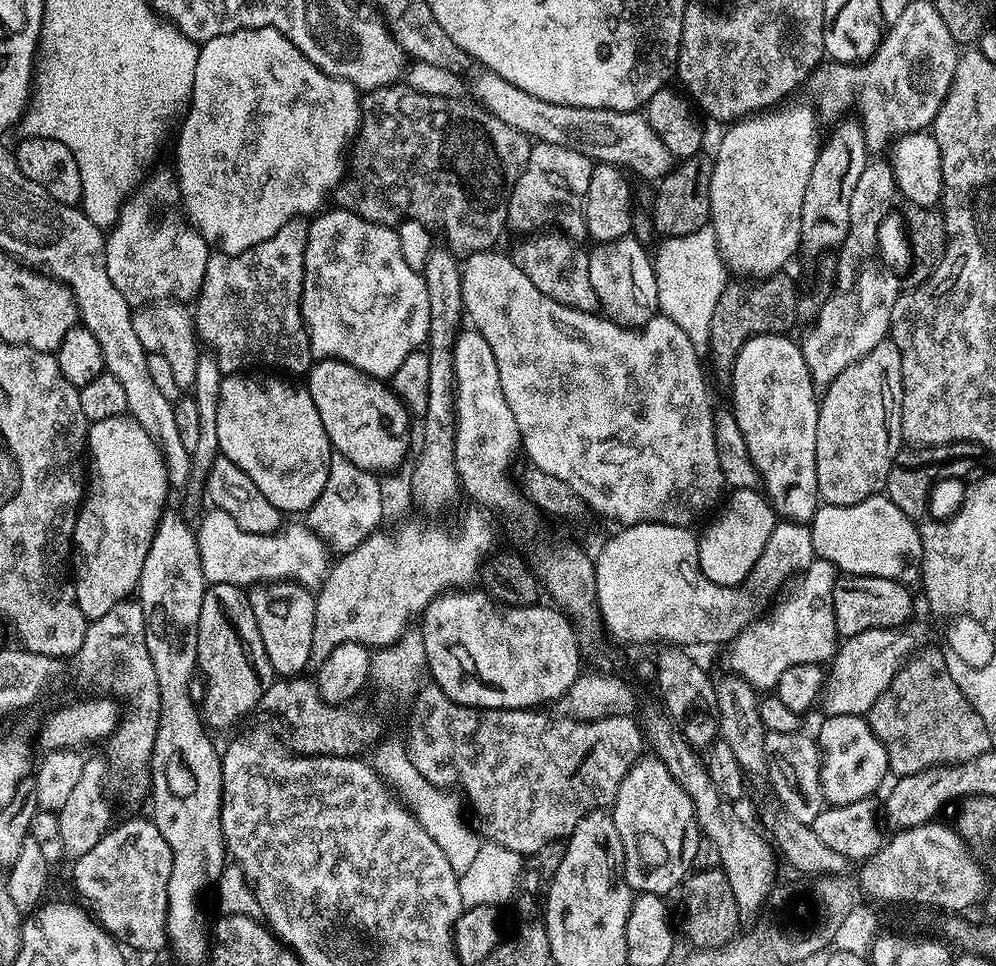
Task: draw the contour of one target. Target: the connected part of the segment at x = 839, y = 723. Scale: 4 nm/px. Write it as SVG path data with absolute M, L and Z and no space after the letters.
M838 714L837 716L824 716L821 719L820 733L815 733L814 739L820 750L820 782L822 794L829 805L837 804L846 806L850 802L858 802L875 797L880 788L884 776L889 775L888 755L886 746L874 734L864 716L851 716L850 714Z

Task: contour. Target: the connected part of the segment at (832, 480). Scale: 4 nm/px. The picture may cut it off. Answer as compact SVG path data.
M885 338L858 361L851 364L834 382L823 389L818 403L818 430L816 431L816 473L818 490L823 503L850 506L866 498L883 493L889 487L888 475L897 463L902 449L902 354L890 338Z

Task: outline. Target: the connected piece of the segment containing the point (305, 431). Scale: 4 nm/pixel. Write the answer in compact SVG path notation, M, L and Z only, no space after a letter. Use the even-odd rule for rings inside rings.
M243 371L234 372L231 375L225 375L222 382L222 390L220 391L220 401L218 402L218 446L222 455L230 458L230 462L234 462L248 475L254 482L254 486L258 486L258 490L262 490L262 494L266 494L266 498L270 498L270 502L274 502L274 506L278 506L281 514L288 512L307 513L309 508L314 506L314 502L318 498L318 494L322 494L322 486L326 486L326 478L330 470L330 462L334 455L334 449L330 438L326 434L326 426L322 424L322 417L318 412L318 406L314 404L314 398L308 393L307 387L303 383L295 384L295 379L283 380L283 375L272 374L276 376L246 376Z

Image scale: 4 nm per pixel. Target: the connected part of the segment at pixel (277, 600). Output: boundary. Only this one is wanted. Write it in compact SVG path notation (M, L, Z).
M274 580L255 585L250 599L254 618L258 618L258 634L262 634L262 646L266 646L273 673L280 678L301 675L309 667L310 646L314 642L315 595L292 580Z

